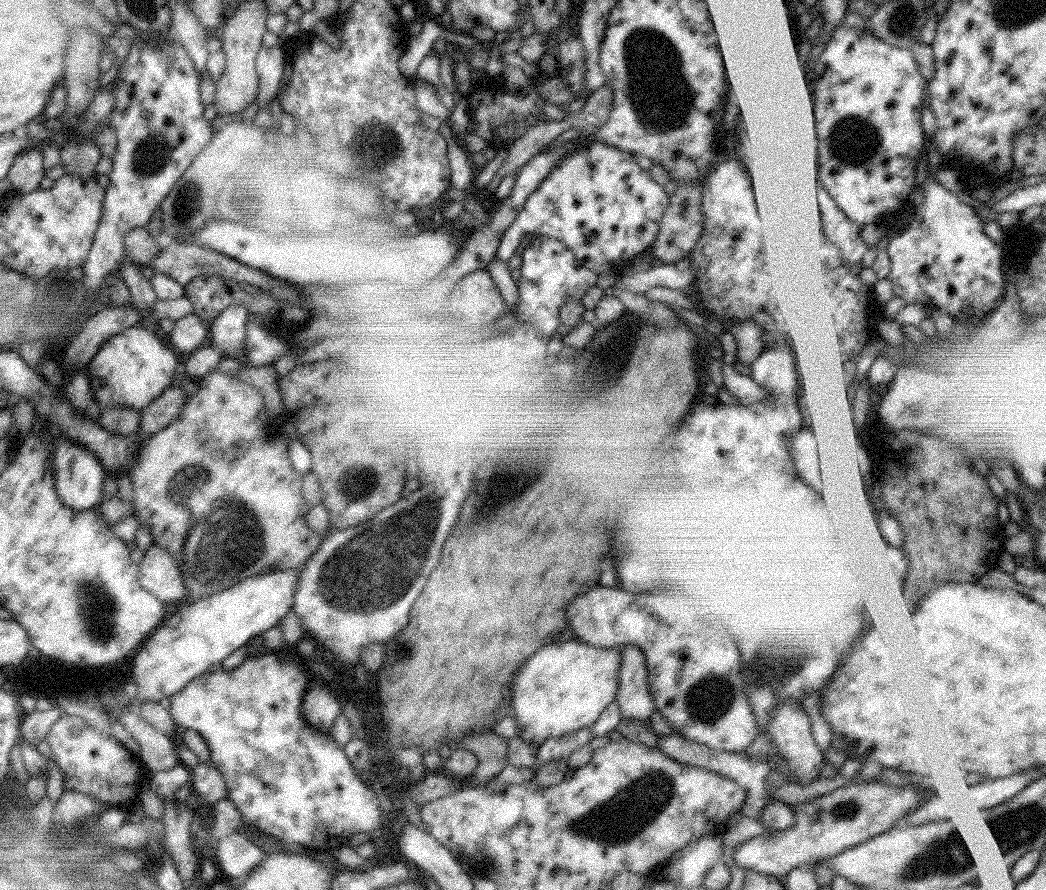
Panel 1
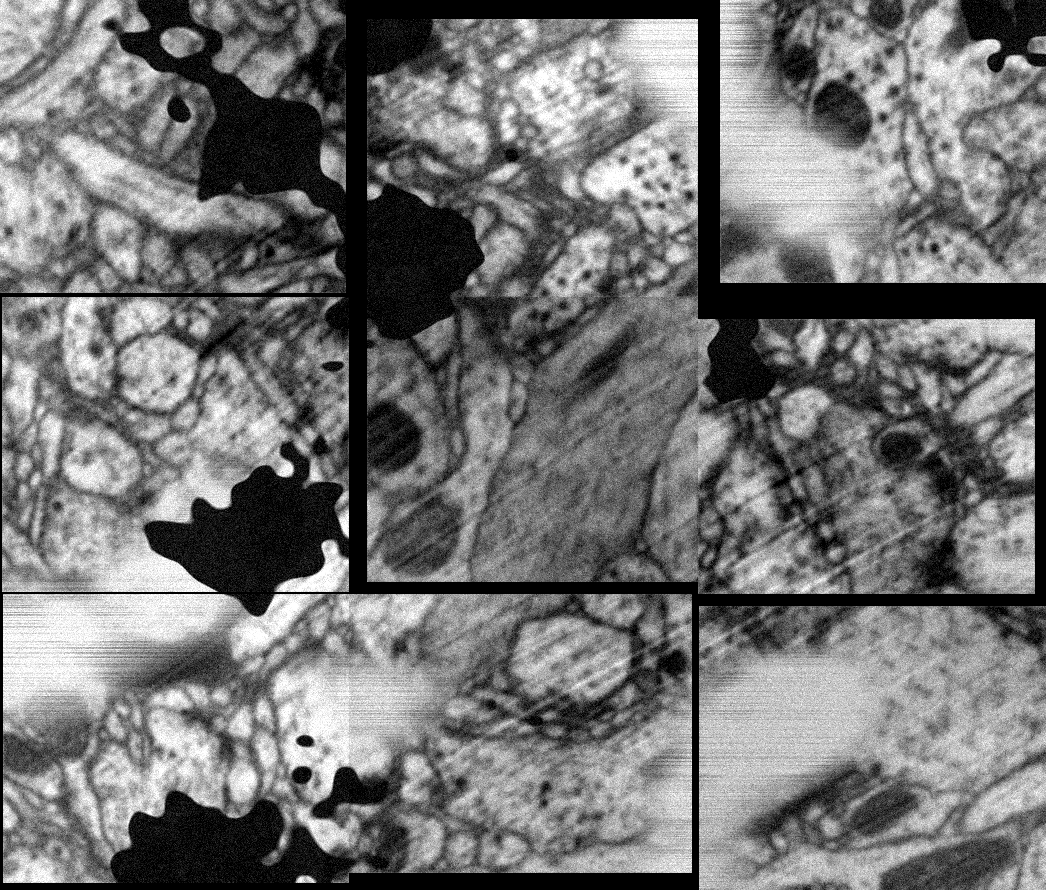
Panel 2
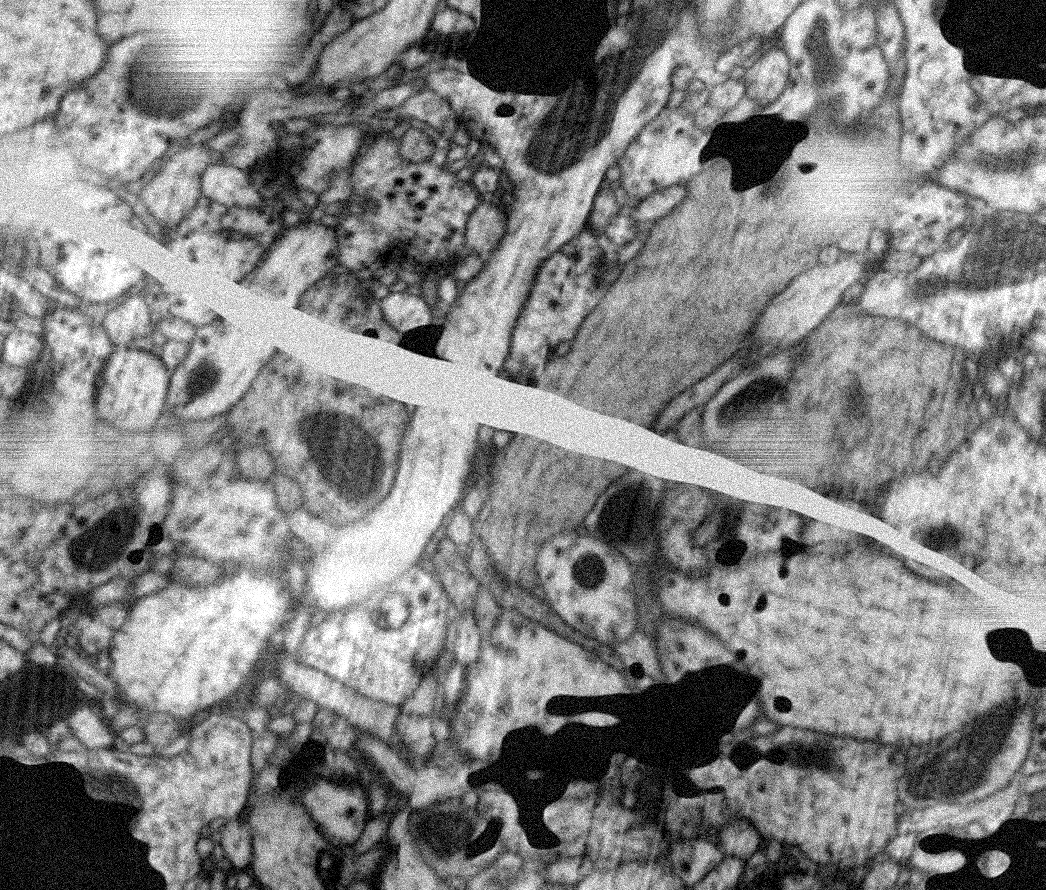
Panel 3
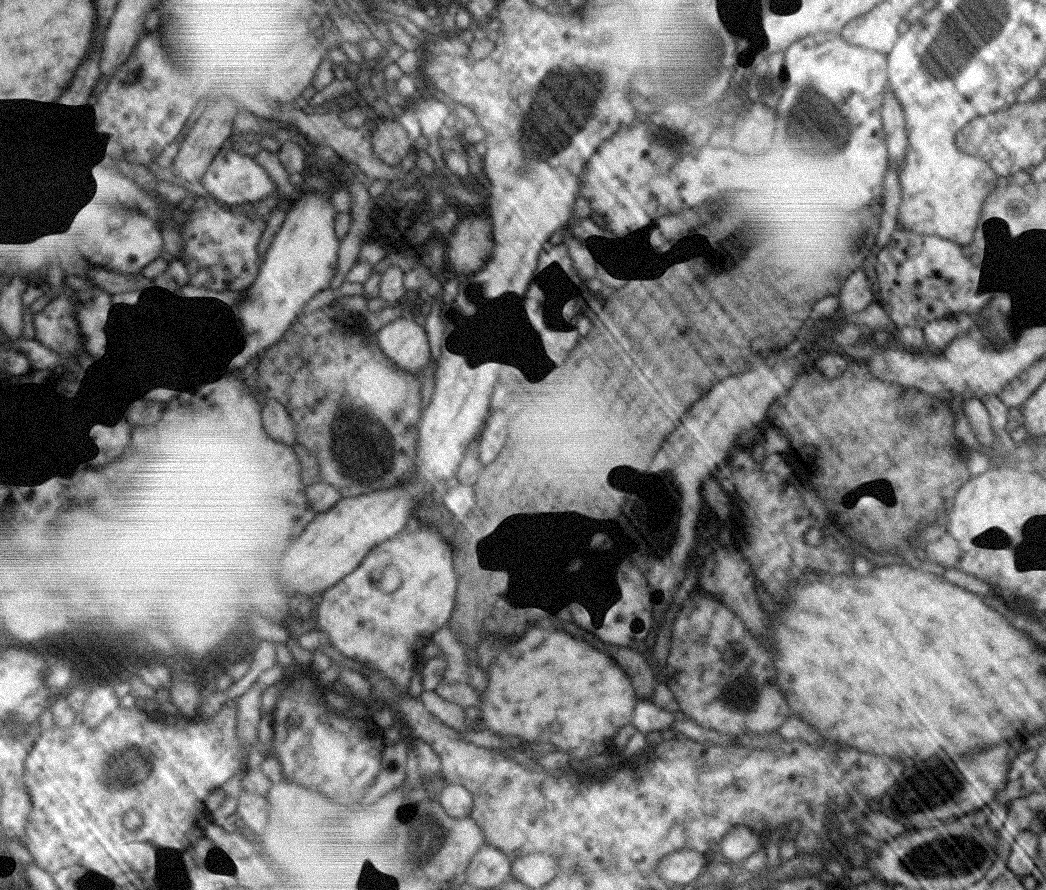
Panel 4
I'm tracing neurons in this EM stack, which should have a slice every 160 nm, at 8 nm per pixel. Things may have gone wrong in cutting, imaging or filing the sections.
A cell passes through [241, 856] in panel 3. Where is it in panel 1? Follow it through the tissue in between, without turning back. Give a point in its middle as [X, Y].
[238, 854]

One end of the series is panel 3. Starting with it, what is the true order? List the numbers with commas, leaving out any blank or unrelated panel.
3, 4, 2, 1

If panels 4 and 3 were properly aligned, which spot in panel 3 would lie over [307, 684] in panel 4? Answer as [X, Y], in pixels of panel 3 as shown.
[301, 726]

